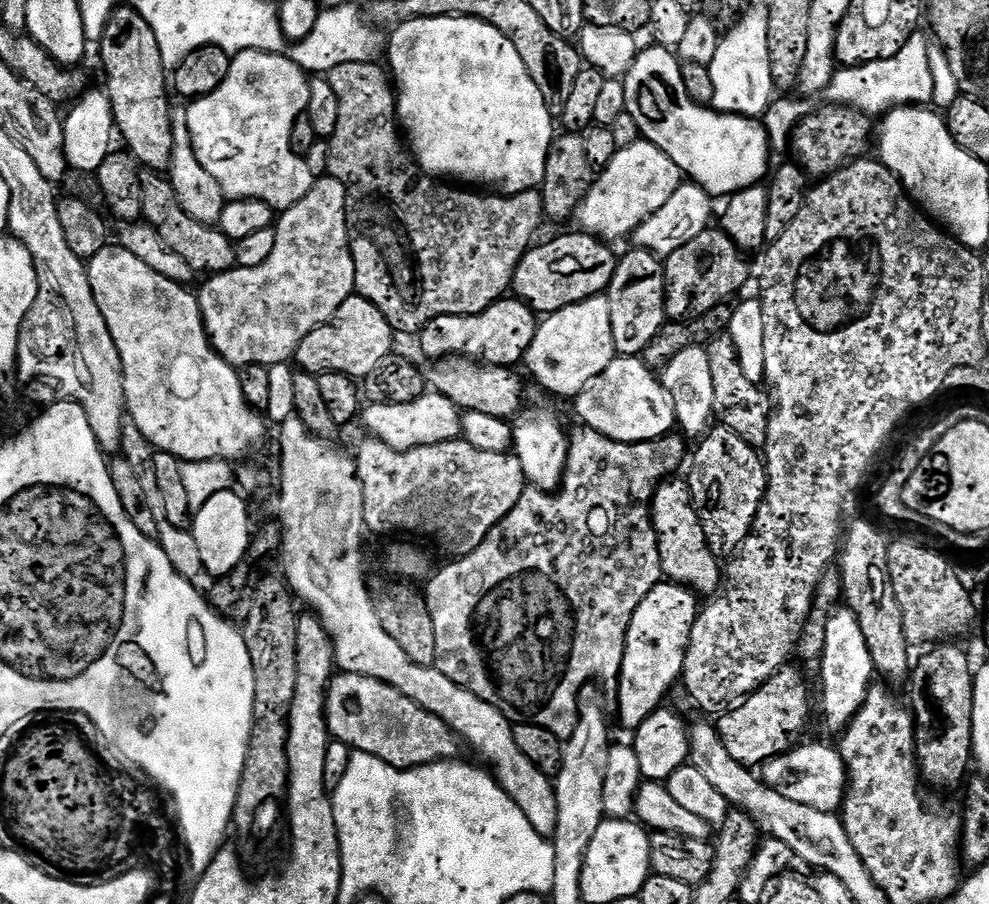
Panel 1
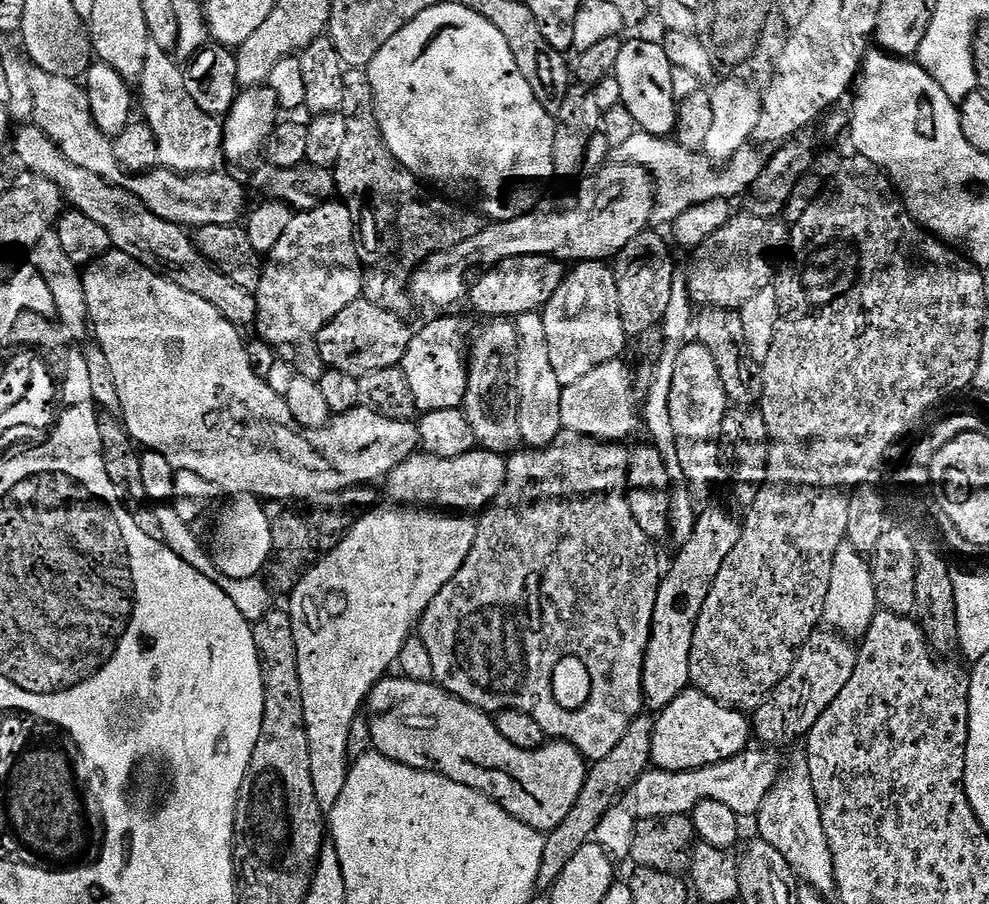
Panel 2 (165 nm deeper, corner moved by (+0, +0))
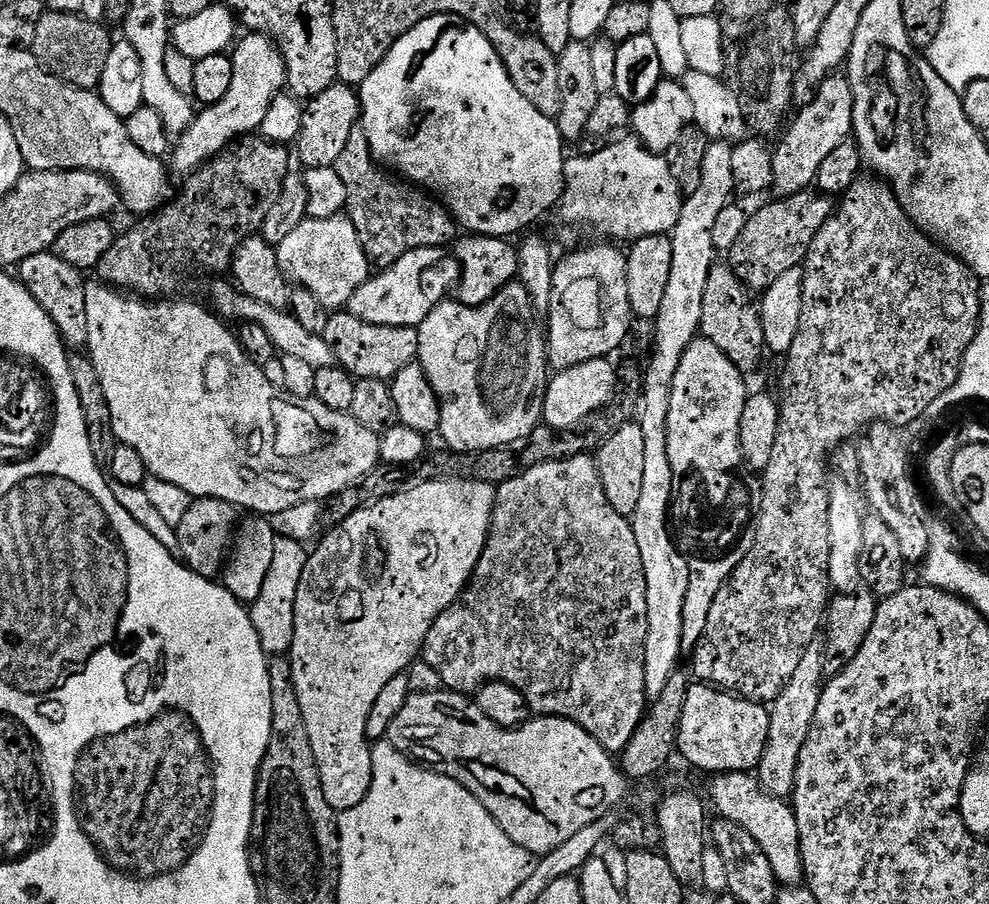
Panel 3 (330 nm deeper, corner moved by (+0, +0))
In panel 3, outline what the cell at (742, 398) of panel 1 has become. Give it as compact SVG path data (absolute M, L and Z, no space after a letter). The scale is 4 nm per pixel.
M717 262L710 270L710 278L706 278L706 291L702 297L702 322L700 336L714 342L730 362L740 372L751 374L766 356L764 335L762 334L762 318L760 305L753 289L747 288L734 274L727 263Z

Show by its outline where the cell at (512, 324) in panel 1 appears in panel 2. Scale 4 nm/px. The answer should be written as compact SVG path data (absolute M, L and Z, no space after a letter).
M440 314L437 320L429 322L425 328L416 328L412 341L404 355L403 369L406 382L414 393L417 413L425 414L434 410L460 408L466 398L468 385L468 360L466 359L466 341L468 324L456 316Z

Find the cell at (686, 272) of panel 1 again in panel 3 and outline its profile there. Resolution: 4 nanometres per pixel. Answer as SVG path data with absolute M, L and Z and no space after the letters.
M816 190L799 192L793 196L772 198L755 213L749 215L746 230L738 237L738 242L726 254L728 267L734 270L736 277L753 290L763 290L774 286L786 270L801 267L808 256L810 246L830 219L834 211L834 200L831 196Z

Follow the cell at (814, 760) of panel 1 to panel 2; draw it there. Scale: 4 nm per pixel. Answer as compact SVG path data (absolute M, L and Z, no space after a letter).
M757 748L744 749L732 759L724 760L722 763L714 763L708 767L698 768L688 772L662 771L657 768L649 769L632 789L632 799L634 798L634 811L639 819L646 817L670 817L689 815L693 809L702 801L716 801L724 806L729 806L737 816L741 818L753 817L759 812L762 802L765 801L766 794L770 792L776 781L782 774L779 762L768 753L771 751Z

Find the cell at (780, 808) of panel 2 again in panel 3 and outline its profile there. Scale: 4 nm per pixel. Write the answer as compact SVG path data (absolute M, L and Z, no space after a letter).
M814 642L802 654L802 662L798 662L798 670L794 670L794 678L778 694L778 698L771 701L768 717L770 718L770 738L766 750L760 759L758 769L758 779L760 785L768 791L771 796L781 798L791 797L794 790L794 774L798 770L798 754L802 754L802 746L806 746L806 734L810 734L810 726L814 722L814 710L818 710L820 701L820 689L826 680L826 665L824 663L824 646L823 643Z

